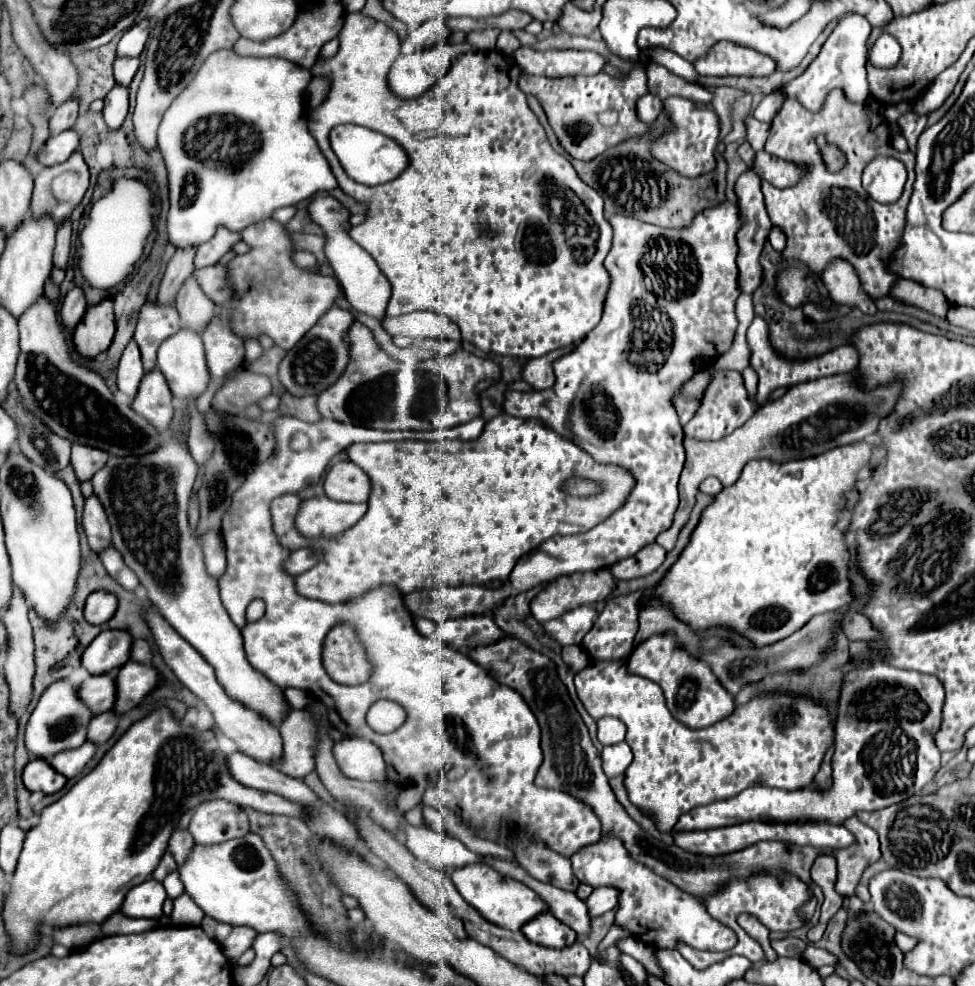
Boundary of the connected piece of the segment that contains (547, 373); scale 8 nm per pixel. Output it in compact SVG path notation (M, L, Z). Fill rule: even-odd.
M576 345L550 352L541 358L531 358L523 370L523 380L527 380L535 390L551 388L555 383L555 375L551 371L551 358L559 358L571 352Z

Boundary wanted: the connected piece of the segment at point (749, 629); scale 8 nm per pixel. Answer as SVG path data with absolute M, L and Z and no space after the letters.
M857 442L831 448L819 456L773 464L771 460L751 460L739 480L723 488L711 506L705 508L689 546L681 552L677 564L667 572L661 586L653 592L633 592L607 602L605 610L583 638L581 646L597 660L627 660L639 628L639 604L651 596L665 600L681 620L693 628L729 626L755 644L773 644L799 630L811 616L829 612L853 602L851 582L847 578L849 550L845 532L837 528L837 514L847 502L847 494L857 488L859 470L873 470L873 444Z

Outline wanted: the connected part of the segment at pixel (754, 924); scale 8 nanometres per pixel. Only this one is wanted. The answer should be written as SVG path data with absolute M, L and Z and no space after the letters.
M739 914L739 916L737 916L737 924L739 924L751 938L755 938L755 940L763 946L765 956L767 956L767 962L777 960L773 948L769 946L769 930L767 930L755 916L751 916L751 914Z

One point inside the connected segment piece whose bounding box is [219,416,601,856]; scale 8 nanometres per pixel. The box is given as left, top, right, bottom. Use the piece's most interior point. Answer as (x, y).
(483, 725)

